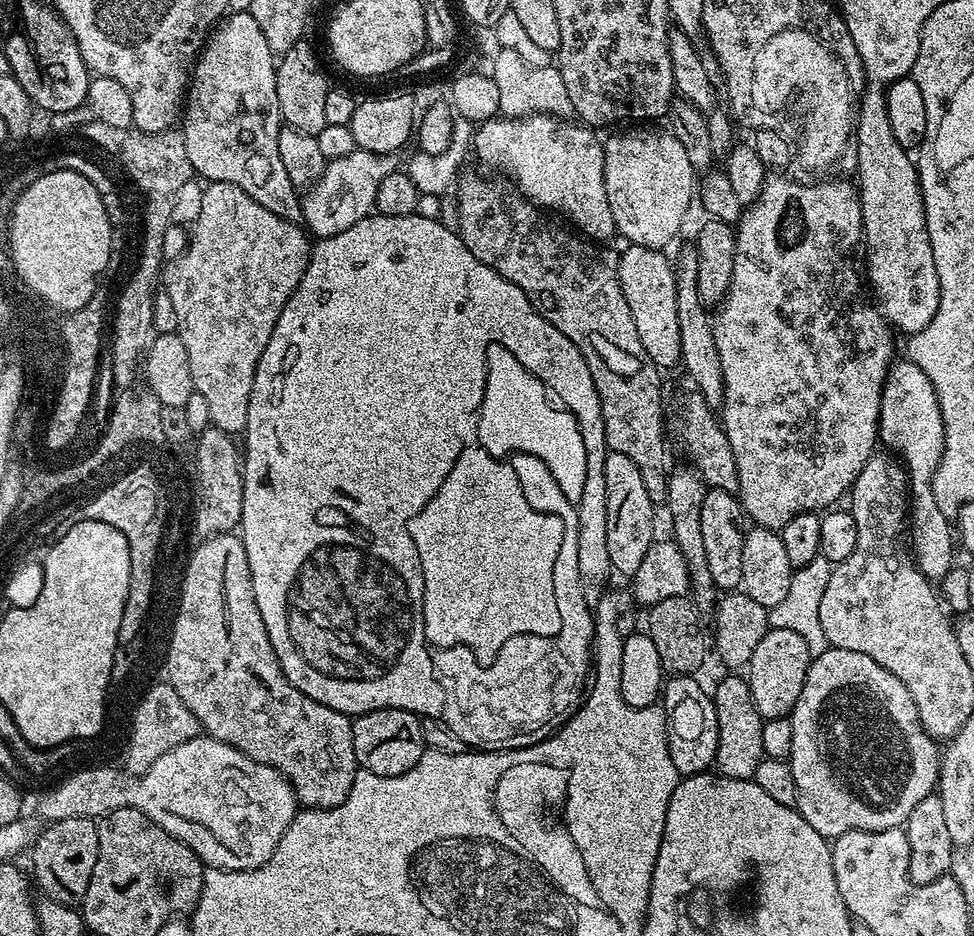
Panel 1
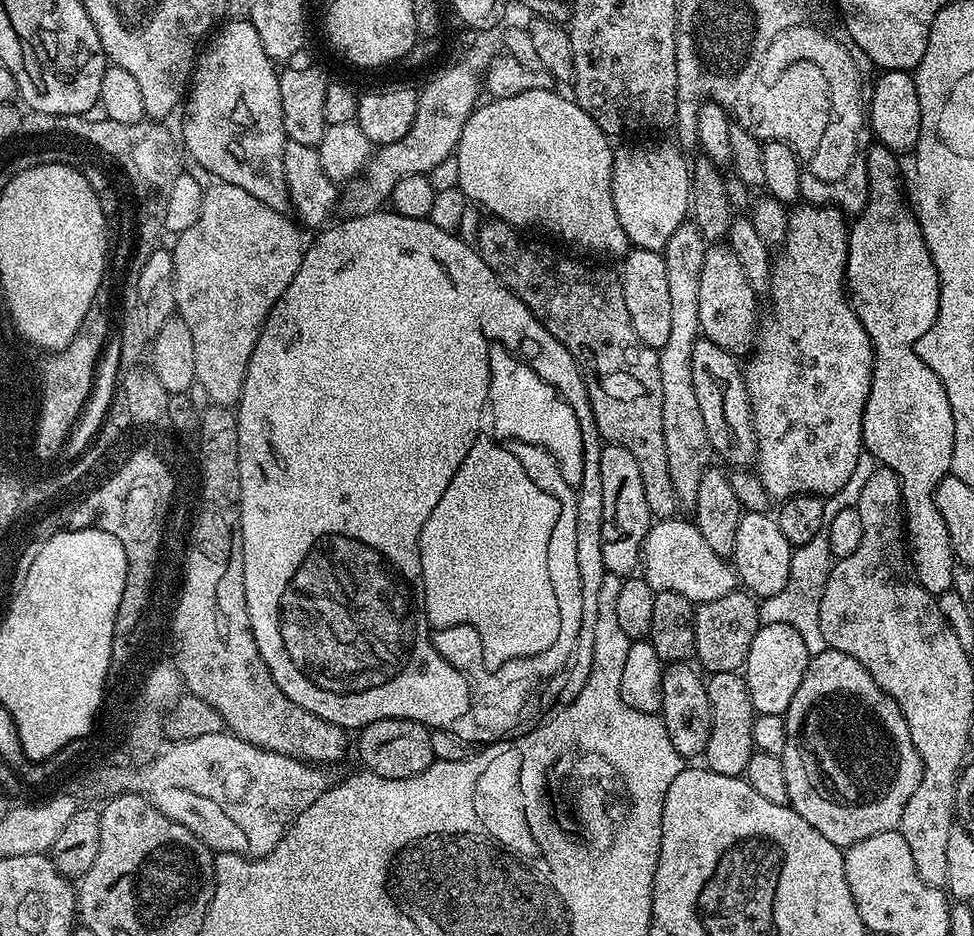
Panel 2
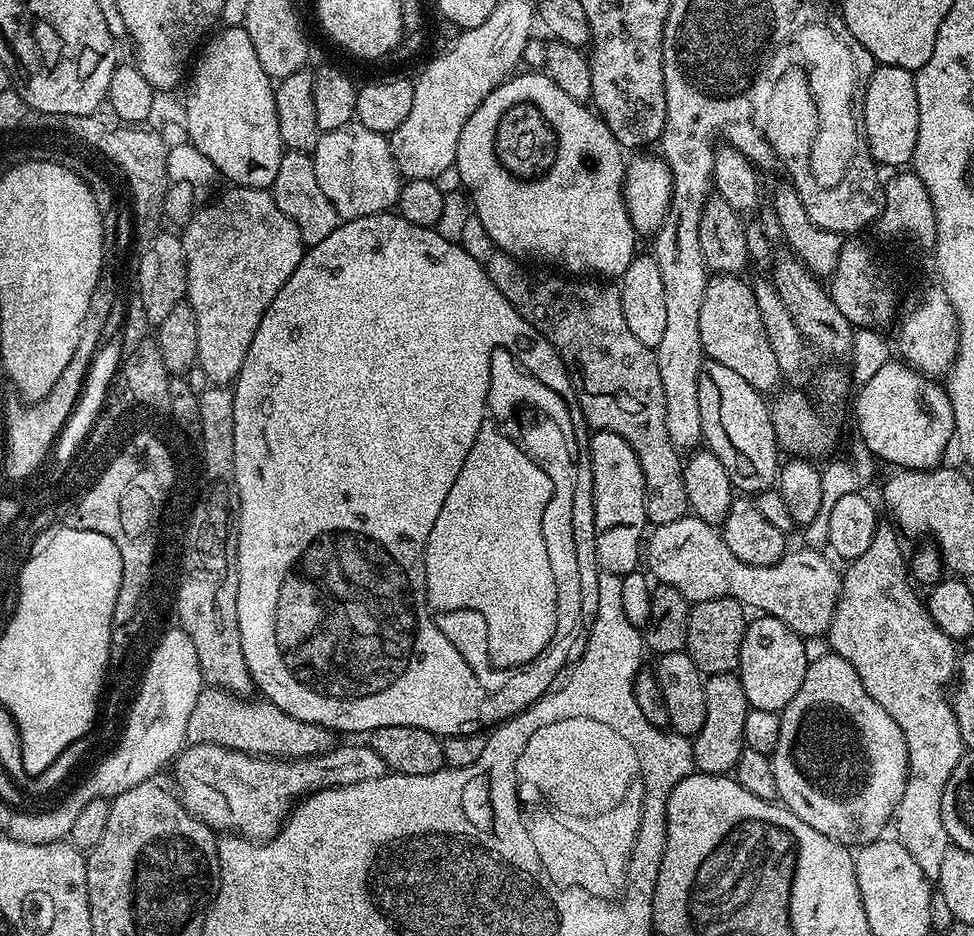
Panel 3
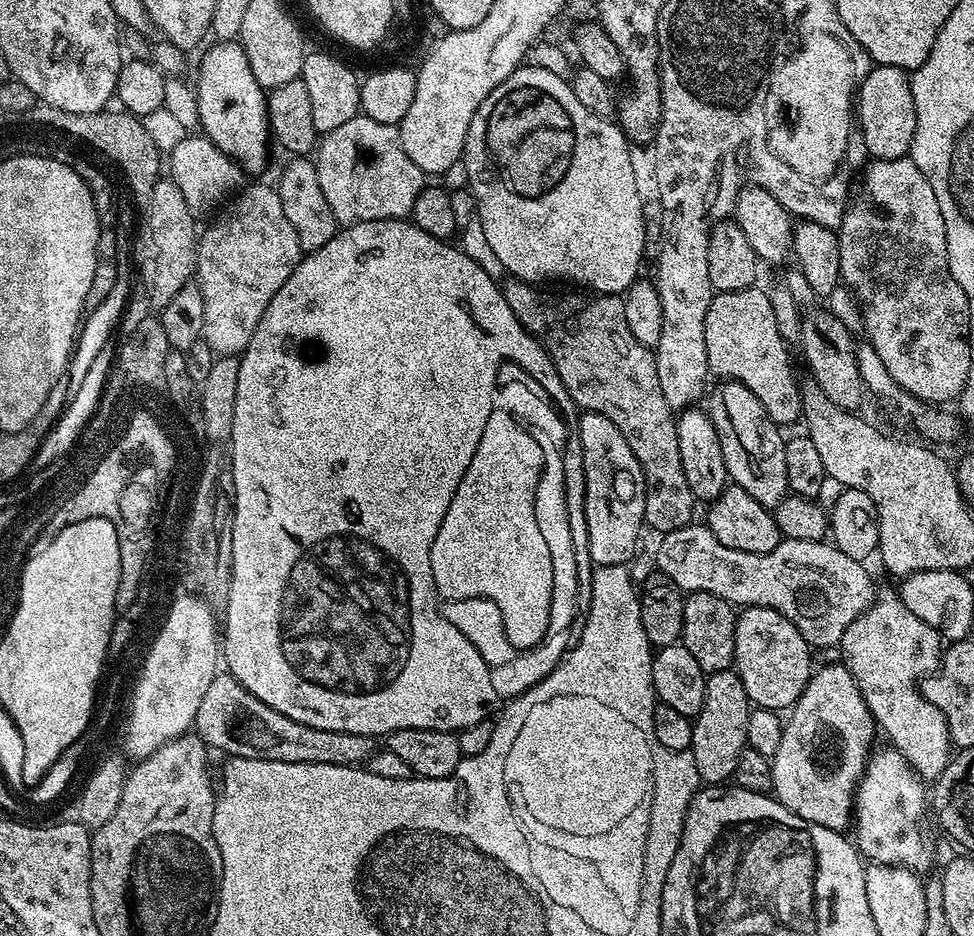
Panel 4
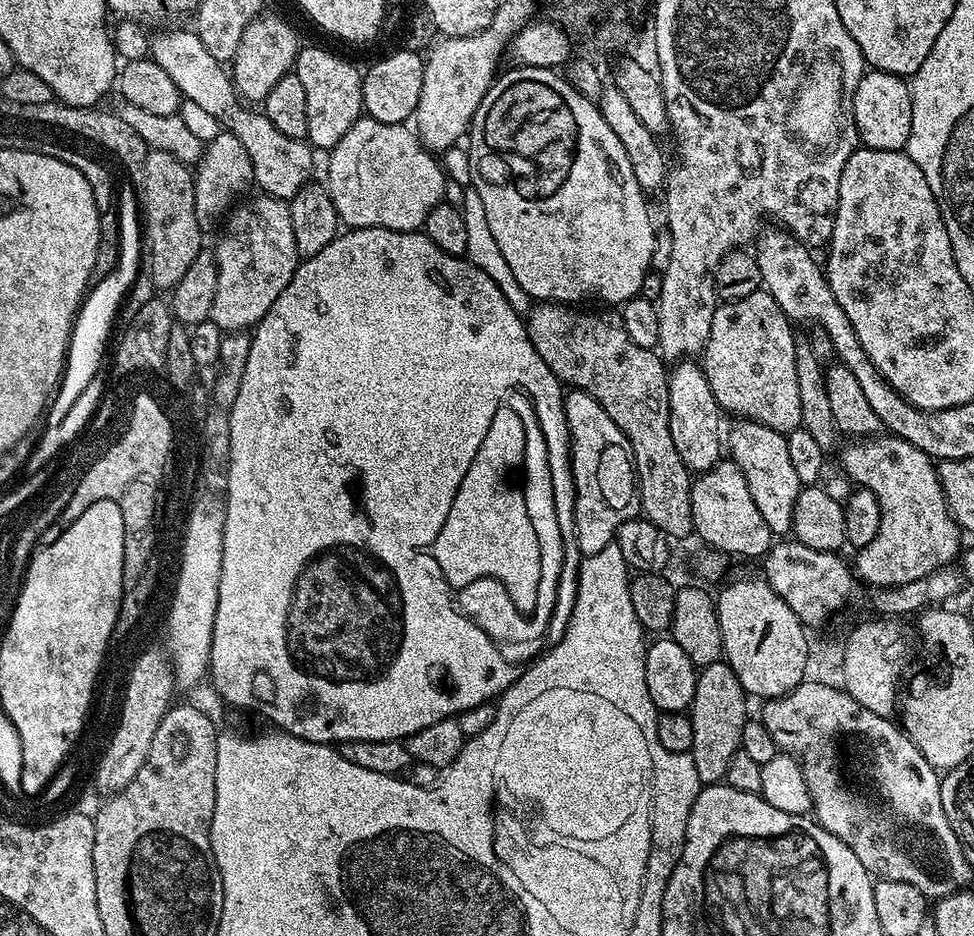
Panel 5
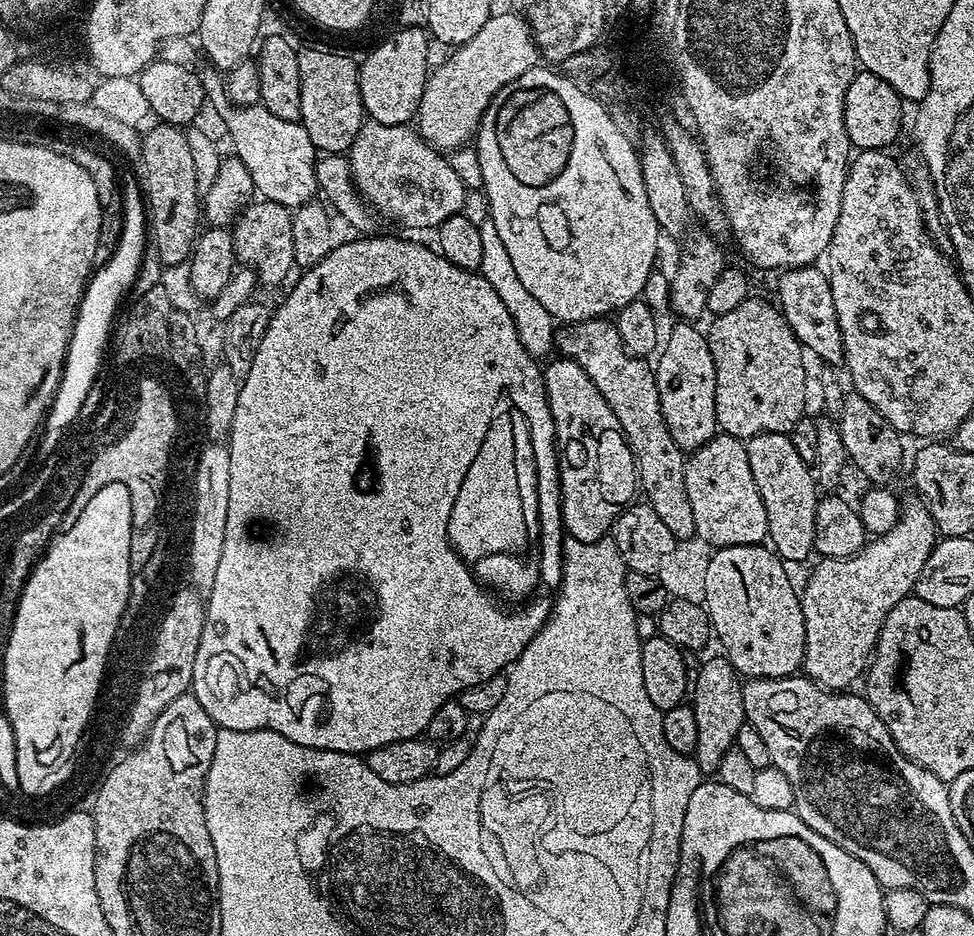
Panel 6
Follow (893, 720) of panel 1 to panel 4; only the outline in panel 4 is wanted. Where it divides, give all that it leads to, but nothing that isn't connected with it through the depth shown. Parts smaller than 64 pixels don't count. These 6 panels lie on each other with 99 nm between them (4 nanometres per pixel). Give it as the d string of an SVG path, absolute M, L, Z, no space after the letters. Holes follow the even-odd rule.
M843 663L828 664L825 668L817 667L796 699L784 720L782 743L772 755L772 792L796 816L808 820L811 824L826 826L835 832L844 832L854 820L854 801L856 786L864 775L868 758L877 743L878 729L876 719L870 714L858 684L846 670Z

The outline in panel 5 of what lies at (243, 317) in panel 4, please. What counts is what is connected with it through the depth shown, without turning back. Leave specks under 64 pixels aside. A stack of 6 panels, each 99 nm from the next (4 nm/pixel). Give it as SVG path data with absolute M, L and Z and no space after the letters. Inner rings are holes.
M257 195L253 200L245 199L227 217L224 233L214 247L218 288L210 320L224 334L255 329L296 273L298 257L288 204L273 196Z

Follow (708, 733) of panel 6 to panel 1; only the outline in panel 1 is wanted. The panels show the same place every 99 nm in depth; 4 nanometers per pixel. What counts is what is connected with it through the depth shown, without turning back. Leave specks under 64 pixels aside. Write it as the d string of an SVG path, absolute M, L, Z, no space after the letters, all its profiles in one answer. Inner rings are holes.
M728 674L732 676L724 676L716 684L716 689L711 689L710 695L716 713L718 714L718 750L716 751L715 771L721 776L729 776L735 780L751 780L754 770L758 770L758 762L762 762L765 758L762 750L762 726L765 719L758 714L758 710L754 706L754 698L750 694L750 686L747 679L740 674Z

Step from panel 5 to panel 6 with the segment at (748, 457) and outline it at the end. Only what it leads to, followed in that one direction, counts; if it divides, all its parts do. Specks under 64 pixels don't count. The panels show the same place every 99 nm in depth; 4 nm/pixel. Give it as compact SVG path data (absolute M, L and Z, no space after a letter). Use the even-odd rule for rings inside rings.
M763 432L751 436L746 442L750 458L750 474L754 474L754 486L762 494L762 506L766 506L768 540L777 556L785 562L804 560L814 552L816 533L816 501L818 485L813 469L794 450L791 435L782 432Z

